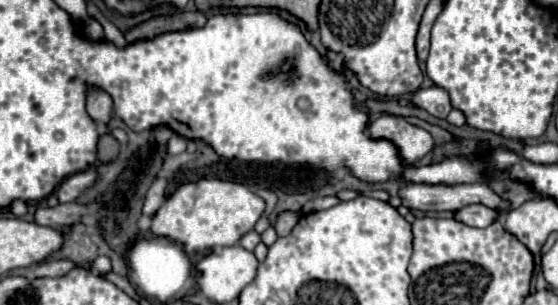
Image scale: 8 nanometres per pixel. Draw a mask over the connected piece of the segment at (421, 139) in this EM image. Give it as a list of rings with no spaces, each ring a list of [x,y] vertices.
[[[390,114],[370,122],[368,134],[372,140],[390,140],[398,148],[398,156],[404,166],[420,162],[434,148],[434,138],[428,130]]]

